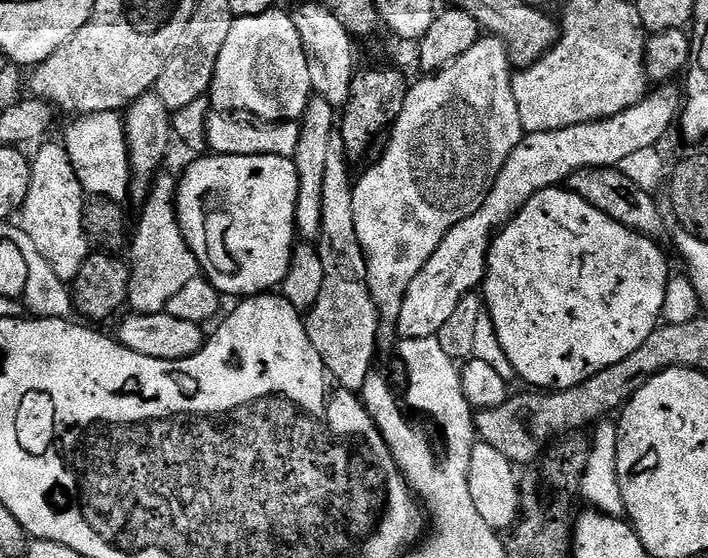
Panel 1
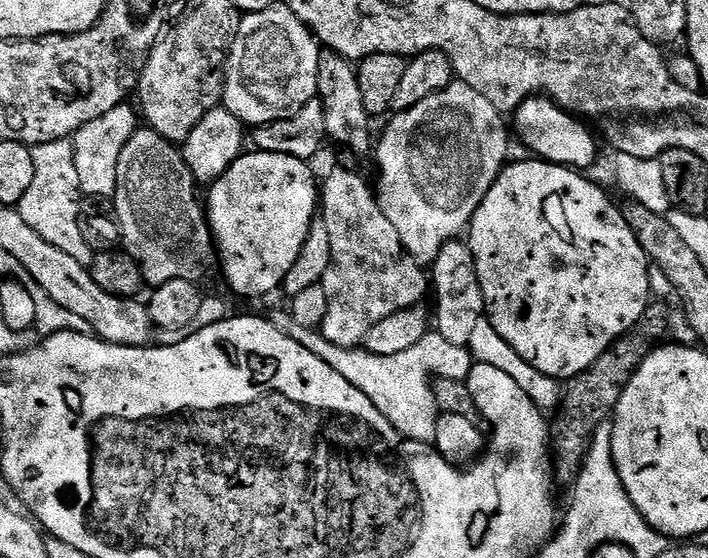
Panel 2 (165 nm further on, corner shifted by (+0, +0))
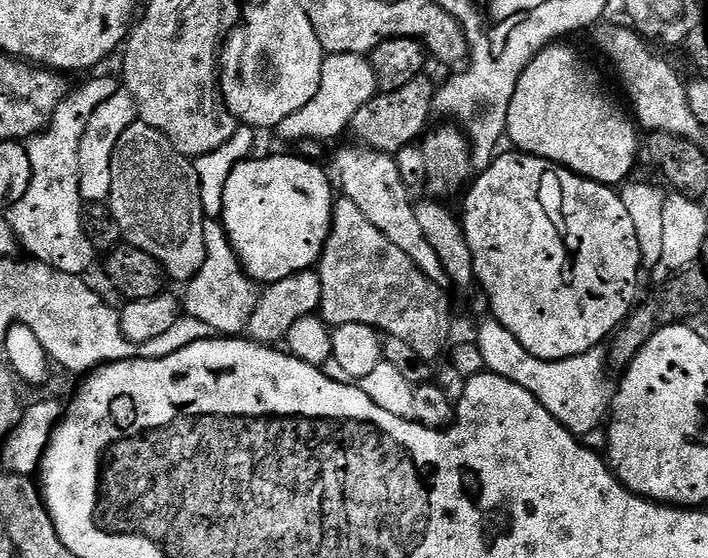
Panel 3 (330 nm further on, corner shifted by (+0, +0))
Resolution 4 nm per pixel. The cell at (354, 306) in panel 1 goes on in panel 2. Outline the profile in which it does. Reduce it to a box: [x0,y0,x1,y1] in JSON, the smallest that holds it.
[319,168,430,348]

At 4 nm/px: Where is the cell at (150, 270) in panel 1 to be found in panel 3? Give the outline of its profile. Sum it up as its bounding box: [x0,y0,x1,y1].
[106,124,206,282]

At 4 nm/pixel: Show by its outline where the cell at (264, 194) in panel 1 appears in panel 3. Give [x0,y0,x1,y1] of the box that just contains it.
[222,156,334,286]

